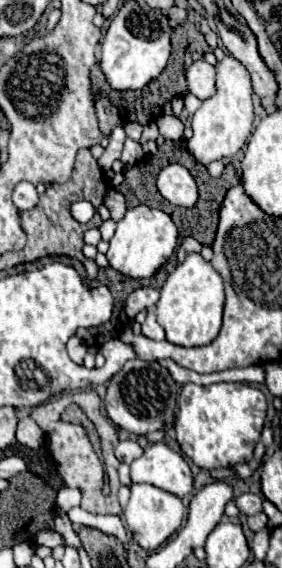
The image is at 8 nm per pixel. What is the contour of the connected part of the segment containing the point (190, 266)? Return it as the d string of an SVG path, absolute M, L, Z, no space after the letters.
M190 253L166 279L160 289L160 301L156 303L158 323L166 331L166 339L180 347L200 347L216 339L222 327L224 285L216 269L198 253Z

